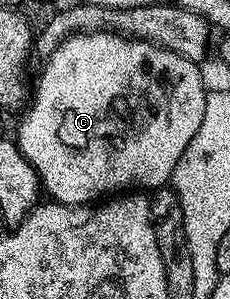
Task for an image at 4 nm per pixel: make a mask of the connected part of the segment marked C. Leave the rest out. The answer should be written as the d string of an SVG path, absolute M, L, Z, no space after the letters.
M105 31L96 33L79 33L59 43L56 51L45 58L42 74L38 77L38 86L32 89L32 100L25 106L21 114L22 122L18 125L16 144L19 151L28 159L28 163L38 173L38 180L45 196L50 201L58 201L61 205L89 205L99 199L121 194L123 191L153 191L165 186L173 178L176 163L180 163L180 155L184 155L184 147L192 143L192 135L200 131L200 122L204 119L206 94L208 86L202 82L199 62L189 61L176 51L161 49L150 41L140 41Z

